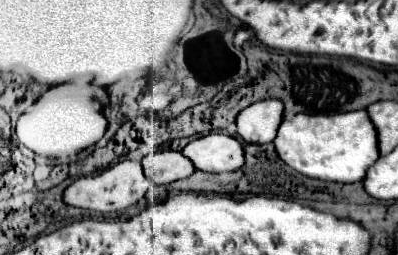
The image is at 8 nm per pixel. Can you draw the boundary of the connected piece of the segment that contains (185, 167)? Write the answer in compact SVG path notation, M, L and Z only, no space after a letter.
M173 150L151 152L141 160L141 166L153 184L169 184L195 172L195 166L183 154Z

